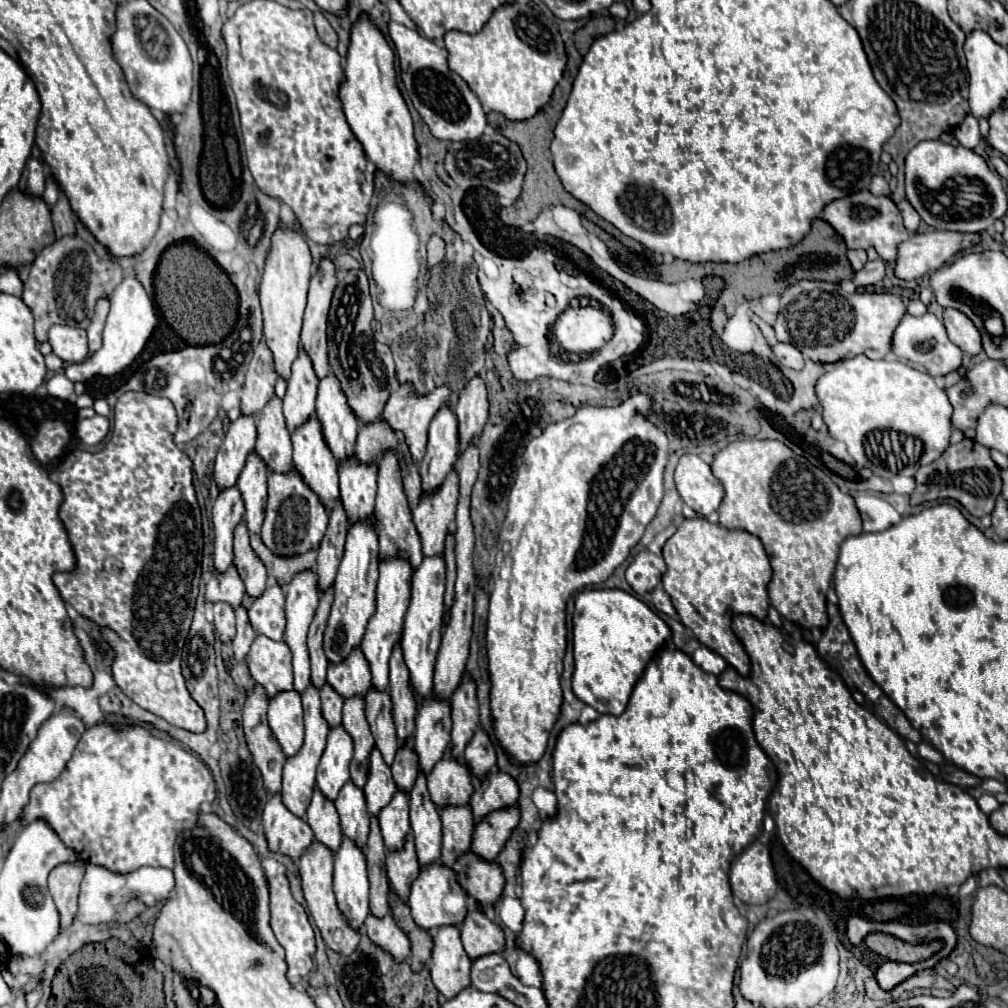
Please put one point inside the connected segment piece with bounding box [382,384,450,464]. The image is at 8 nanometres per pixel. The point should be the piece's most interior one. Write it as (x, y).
(406, 413)

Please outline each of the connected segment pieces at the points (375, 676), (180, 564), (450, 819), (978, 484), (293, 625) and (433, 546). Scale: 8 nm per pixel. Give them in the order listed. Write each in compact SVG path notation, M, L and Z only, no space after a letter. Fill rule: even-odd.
M386 560L380 564L380 578L376 588L376 614L368 622L368 632L364 634L362 654L372 672L372 686L378 692L384 692L388 686L388 664L394 648L400 644L400 636L404 630L404 616L410 604L410 564L404 560Z
M126 392L118 398L114 408L114 432L106 448L98 454L76 449L54 472L50 472L50 478L58 482L64 492L60 518L76 554L76 570L70 574L56 574L54 584L62 600L72 604L80 616L98 624L102 630L114 632L102 636L116 654L112 676L118 688L134 700L134 704L178 728L204 732L204 712L190 698L180 672L180 654L198 596L202 522L192 484L192 460L172 442L176 426L178 416L168 398L146 392ZM106 556L116 556L124 562L124 570L118 576L108 576L104 572L102 562Z
M468 806L462 808L444 808L442 818L442 864L452 868L456 858L466 854L472 842L474 822Z
M964 438L962 442L948 446L936 462L932 462L928 466L920 466L914 478L916 478L916 490L910 496L912 506L932 502L932 500L952 498L952 500L960 502L976 518L982 518L984 514L992 512L996 496L1000 494L998 466L990 458L988 448L984 448L982 444L976 444L970 438Z
M312 570L300 572L292 578L292 582L288 586L282 588L284 598L286 598L286 606L284 606L284 614L286 614L286 632L284 632L284 642L292 652L292 666L294 666L294 692L302 694L308 684L310 684L310 660L308 660L308 648L306 648L306 634L308 634L308 626L312 622L312 616L316 612L318 606L318 588L316 588L316 574Z
M456 470L446 476L444 484L434 494L422 494L420 504L412 512L412 520L420 534L424 556L440 556L444 552L444 538L448 532L448 524L454 522L456 500Z

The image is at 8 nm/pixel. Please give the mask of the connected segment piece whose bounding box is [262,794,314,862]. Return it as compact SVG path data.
M280 794L270 796L270 800L264 808L262 826L264 826L268 850L280 852L280 854L288 856L292 862L298 862L314 840L308 824L304 820L292 816L284 808Z

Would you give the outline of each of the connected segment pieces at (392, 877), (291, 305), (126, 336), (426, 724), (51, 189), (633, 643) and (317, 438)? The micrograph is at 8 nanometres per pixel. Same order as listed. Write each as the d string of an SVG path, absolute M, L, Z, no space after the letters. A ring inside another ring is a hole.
M408 834L408 840L402 850L386 854L386 870L388 870L388 880L390 880L396 896L404 904L408 904L410 886L420 874L420 864L416 860L414 844L412 844L412 834Z
M282 228L272 236L272 250L266 258L262 284L260 284L260 302L264 316L264 342L274 356L276 374L284 380L290 378L292 362L298 358L300 328L306 308L306 292L312 276L312 256L308 244L304 242L302 232Z
M134 276L124 278L110 300L110 312L108 312L108 318L104 324L102 348L98 352L94 352L90 358L86 358L84 362L66 366L64 374L72 382L85 383L90 376L114 376L114 374L122 372L138 358L138 354L142 352L142 348L148 344L150 336L154 334L156 326L158 326L158 318L154 314L154 306L150 302L150 298L146 296L146 290Z
M426 700L416 716L414 752L418 754L418 770L430 774L434 764L444 758L450 744L450 702Z
M48 178L48 186L46 186L46 192L42 194L42 200L48 204L48 206L54 206L58 202L59 187L52 182L52 178Z
M584 590L576 596L572 618L574 642L574 676L572 688L576 696L600 714L620 716L634 684L642 676L646 664L670 640L670 628L644 602L624 590Z
M312 416L308 420L308 424L300 426L292 434L292 446L294 446L294 470L300 474L304 484L320 498L324 508L328 512L332 512L334 506L338 504L338 464L336 464L332 452L328 450L328 446L324 444L324 438L320 432L320 422L316 420L316 416Z

